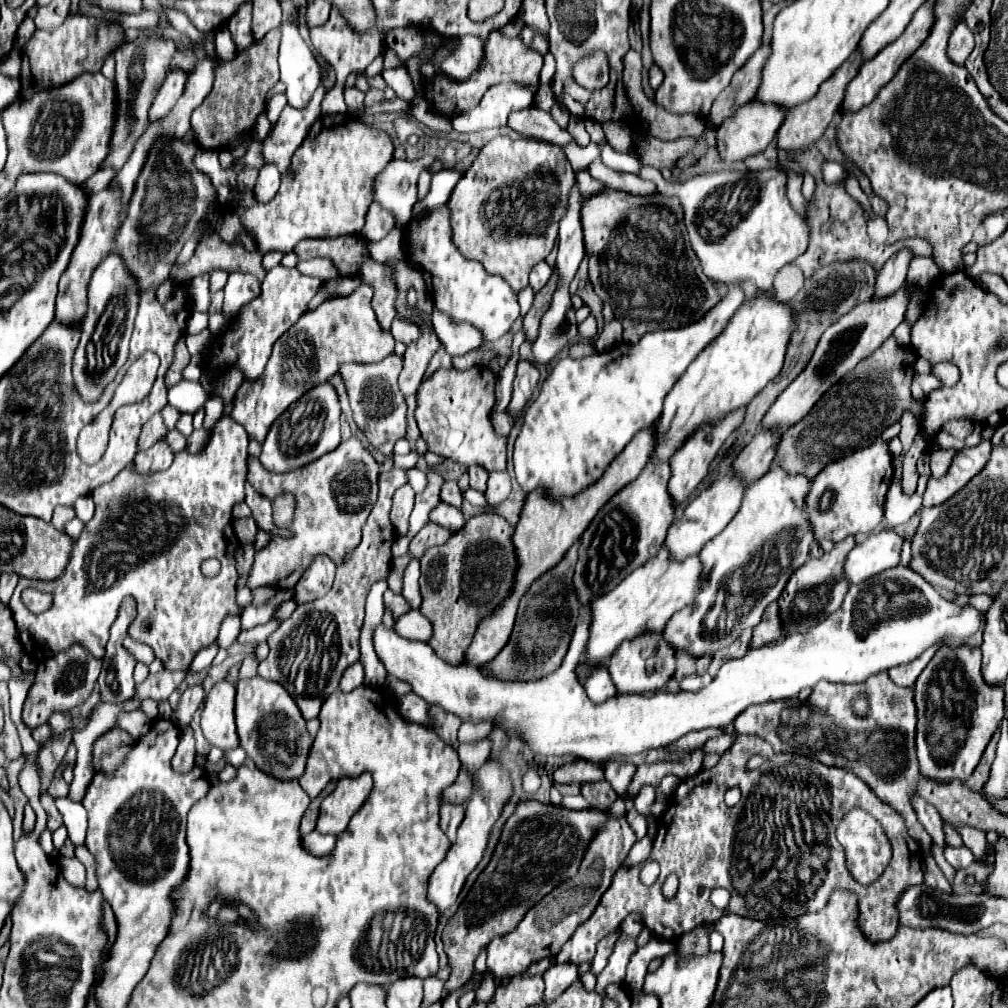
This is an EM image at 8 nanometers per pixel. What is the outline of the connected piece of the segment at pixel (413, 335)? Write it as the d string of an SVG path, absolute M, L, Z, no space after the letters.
M396 317L390 333L394 335L396 341L400 341L400 343L404 343L404 345L410 345L410 343L418 341L418 337L420 337L420 327L414 325L414 323L410 323L410 321L404 321L404 319Z

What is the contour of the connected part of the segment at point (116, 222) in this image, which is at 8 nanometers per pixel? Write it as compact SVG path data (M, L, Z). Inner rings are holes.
M104 189L100 193L94 193L88 197L84 221L80 227L80 239L78 245L72 251L70 263L66 271L60 277L58 283L58 297L56 297L56 315L54 321L68 325L68 327L78 327L86 315L88 309L88 299L86 299L86 289L88 281L92 277L92 271L98 267L98 263L112 251L112 243L116 237L116 231L120 227L120 217L118 217L118 193L114 189Z

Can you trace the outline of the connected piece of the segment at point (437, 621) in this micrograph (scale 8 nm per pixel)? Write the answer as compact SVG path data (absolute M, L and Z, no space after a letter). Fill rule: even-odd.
M476 515L472 517L464 529L452 535L444 545L430 547L424 557L420 559L422 577L420 577L420 591L422 591L422 605L420 611L432 621L434 635L428 645L450 665L464 663L464 653L474 637L476 623L490 613L490 609L500 605L500 599L506 597L510 585L514 581L514 547L510 545L510 525L500 515Z

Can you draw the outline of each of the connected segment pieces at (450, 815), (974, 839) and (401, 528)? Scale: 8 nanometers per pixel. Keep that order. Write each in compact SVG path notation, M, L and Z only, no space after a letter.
M444 803L440 807L440 829L446 833L446 837L450 839L452 845L456 843L456 831L458 831L458 825L462 823L462 819L464 819L464 807L462 805Z
M964 826L958 830L963 843L974 853L979 860L984 860L989 855L986 833L974 827Z
M402 485L393 495L390 520L396 535L405 535L409 527L409 517L414 507L415 492L410 485Z

